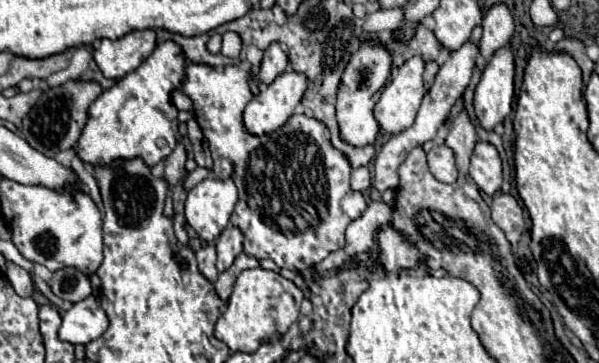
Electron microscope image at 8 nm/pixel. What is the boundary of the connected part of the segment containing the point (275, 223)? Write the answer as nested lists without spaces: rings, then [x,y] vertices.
[[[241,60],[239,64],[213,68],[205,64],[189,64],[183,92],[193,100],[195,120],[209,142],[213,156],[213,172],[217,178],[233,178],[239,190],[239,202],[231,214],[231,224],[243,230],[245,254],[255,258],[271,258],[277,266],[289,270],[305,270],[319,264],[331,252],[345,246],[345,228],[363,216],[367,202],[361,192],[351,190],[349,176],[351,164],[343,152],[333,148],[329,140],[329,128],[313,116],[293,114],[285,126],[271,134],[255,136],[243,126],[243,111],[254,98],[249,90],[251,64]]]

